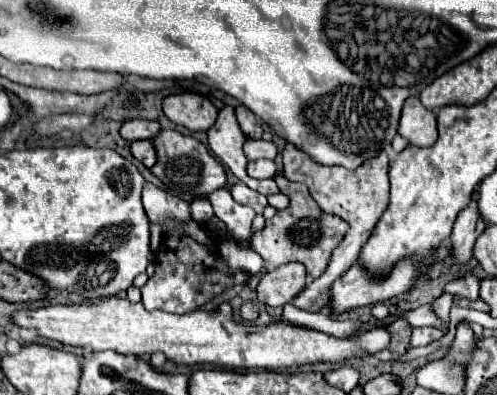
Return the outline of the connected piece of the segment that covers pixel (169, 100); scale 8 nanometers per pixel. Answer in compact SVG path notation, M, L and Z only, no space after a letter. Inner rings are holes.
M179 93L165 97L163 111L173 123L183 125L189 131L209 131L219 115L217 107L207 97L197 93Z

